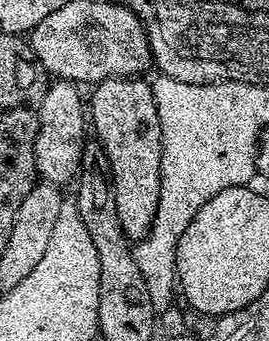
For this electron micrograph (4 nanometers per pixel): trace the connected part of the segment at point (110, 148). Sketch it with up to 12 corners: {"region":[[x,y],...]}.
{"region":[[141,76],[92,87],[105,154],[125,237],[159,212],[163,132]]}

